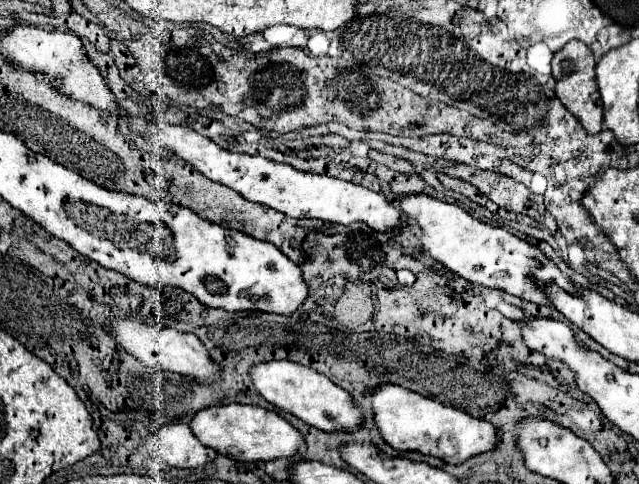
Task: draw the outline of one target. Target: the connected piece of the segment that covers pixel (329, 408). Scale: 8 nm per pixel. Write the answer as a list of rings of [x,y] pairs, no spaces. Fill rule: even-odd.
[[[262,361],[252,365],[250,379],[254,389],[278,409],[292,413],[308,425],[314,425],[322,431],[352,431],[362,423],[362,409],[356,407],[350,395],[334,385],[328,377],[320,375],[312,367],[294,363],[294,361]]]

